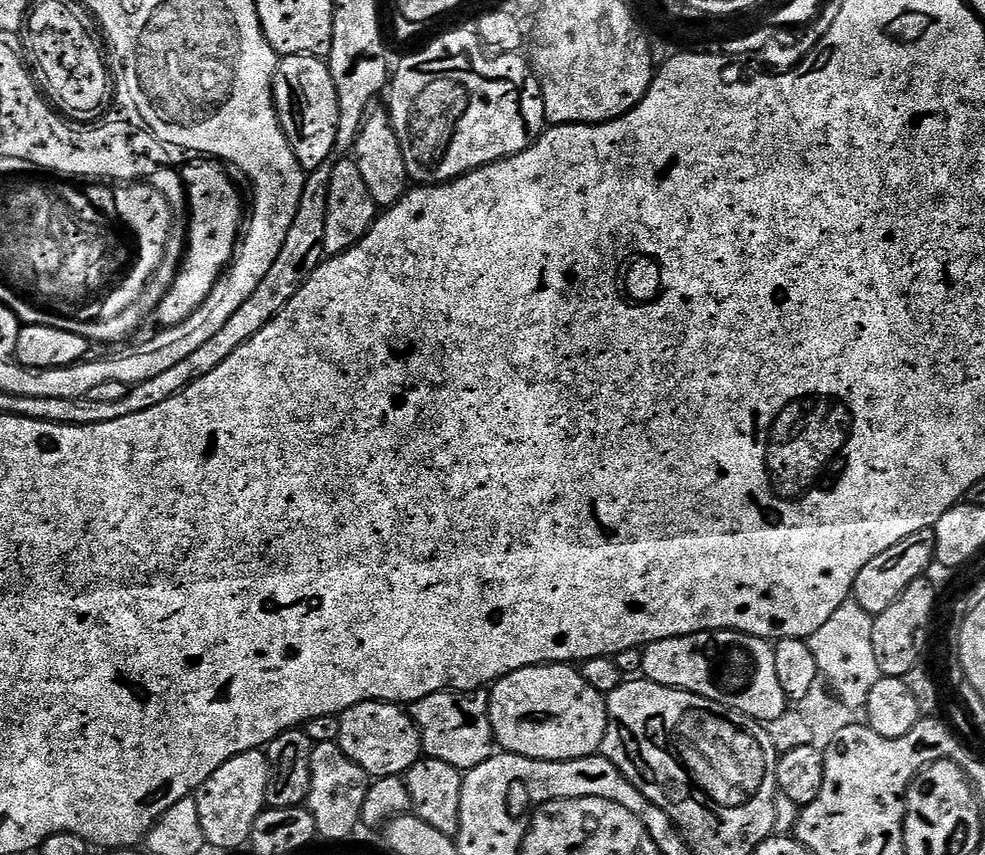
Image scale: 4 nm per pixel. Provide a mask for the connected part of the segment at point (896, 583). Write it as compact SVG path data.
M924 528L918 534L910 534L898 546L890 546L878 558L866 562L858 574L858 578L852 587L851 599L862 610L869 612L873 618L884 613L892 603L897 600L903 592L916 580L925 575L928 567L933 567L936 558L936 534L932 528Z

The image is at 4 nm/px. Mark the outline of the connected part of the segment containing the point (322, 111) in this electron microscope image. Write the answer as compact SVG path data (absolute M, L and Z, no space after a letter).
M286 56L277 63L276 77L272 83L272 97L282 130L290 142L290 150L304 167L305 173L322 168L333 159L336 152L336 135L339 132L339 98L329 65L318 56Z

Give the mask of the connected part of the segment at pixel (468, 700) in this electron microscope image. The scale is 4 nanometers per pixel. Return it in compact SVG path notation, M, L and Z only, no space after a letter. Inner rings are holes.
M445 690L415 701L414 719L416 727L420 729L424 752L431 759L441 760L461 770L482 766L482 762L486 762L497 747L492 719L488 713L488 701L489 697L480 690Z

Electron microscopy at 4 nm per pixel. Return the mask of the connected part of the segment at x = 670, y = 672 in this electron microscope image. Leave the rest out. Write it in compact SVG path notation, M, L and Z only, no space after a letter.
M725 630L722 632L696 632L693 636L679 636L678 638L666 638L659 640L644 648L644 667L642 669L643 679L652 680L656 684L661 684L667 688L677 688L683 692L693 692L702 698L712 700L715 704L720 704L723 708L730 708L734 712L740 712L747 716L749 720L758 720L767 722L774 718L782 718L782 714L789 711L790 701L782 690L782 682L778 682L778 670L774 670L774 647L769 641L758 638L757 636L748 636L744 632L733 632Z

